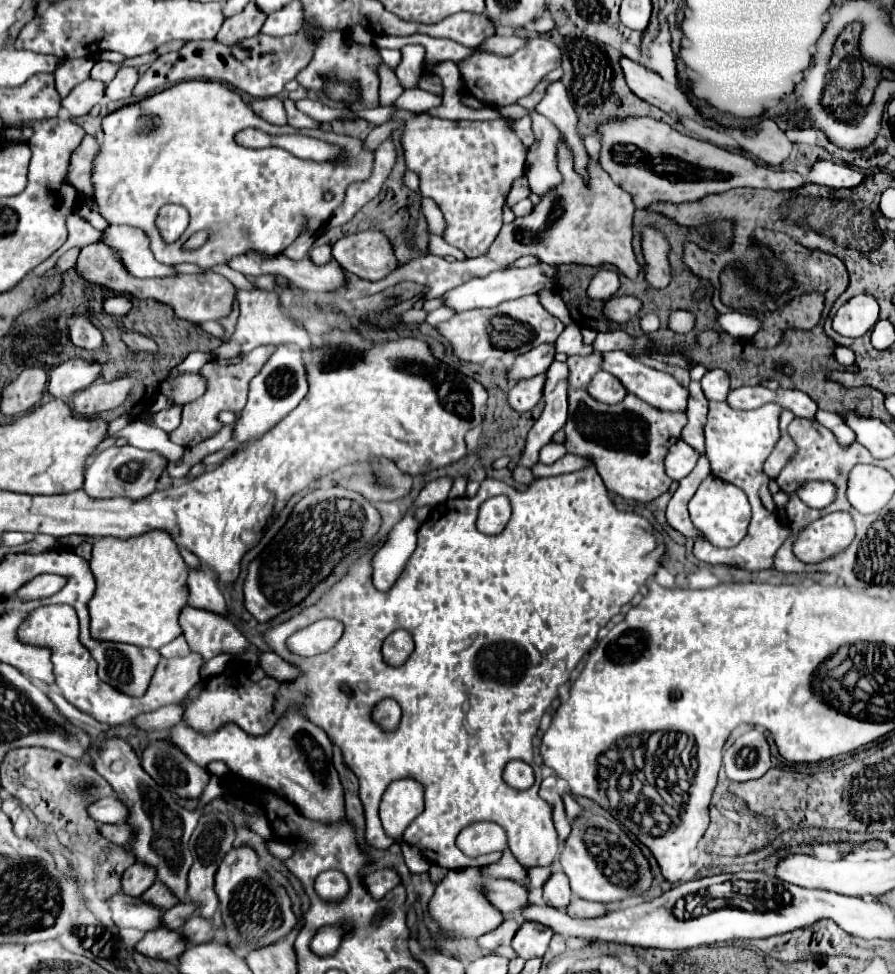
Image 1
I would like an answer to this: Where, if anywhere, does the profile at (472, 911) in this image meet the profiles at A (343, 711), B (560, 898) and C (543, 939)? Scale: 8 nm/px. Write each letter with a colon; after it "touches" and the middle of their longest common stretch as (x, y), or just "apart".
A: touches (466, 867)
B: apart
C: apart

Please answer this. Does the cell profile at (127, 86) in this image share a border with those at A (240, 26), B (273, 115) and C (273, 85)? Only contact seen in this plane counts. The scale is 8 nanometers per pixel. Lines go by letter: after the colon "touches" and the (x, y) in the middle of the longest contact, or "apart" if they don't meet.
A: apart
B: apart
C: touches (135, 86)

